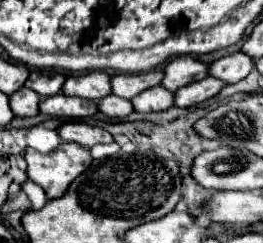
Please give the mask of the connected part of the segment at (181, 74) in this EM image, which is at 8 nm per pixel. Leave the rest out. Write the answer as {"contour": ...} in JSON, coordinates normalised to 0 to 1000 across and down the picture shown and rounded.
{"contour":[[[722,226],[715,235],[669,235],[631,267],[631,284],[624,284],[631,317],[624,317],[616,350],[631,366],[677,374],[700,350],[722,350],[738,333],[791,317],[791,292],[798,292],[791,259],[768,259]]]}

